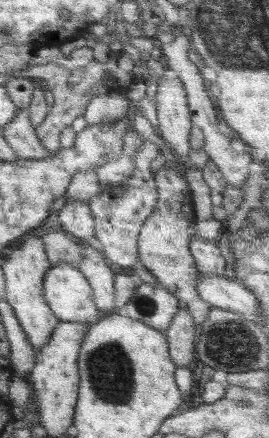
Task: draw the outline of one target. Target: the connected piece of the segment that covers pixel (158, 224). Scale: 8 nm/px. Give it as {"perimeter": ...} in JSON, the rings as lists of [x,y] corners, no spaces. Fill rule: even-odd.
{"perimeter":[[[177,158],[173,165],[164,165],[152,173],[153,181],[157,185],[157,204],[139,231],[138,262],[153,274],[163,288],[180,297],[184,308],[193,316],[193,322],[199,327],[205,322],[212,306],[197,293],[196,285],[200,273],[190,253],[189,244],[191,238],[196,236],[197,221],[193,210],[193,196],[186,176],[187,170],[191,167],[189,162]]]}

